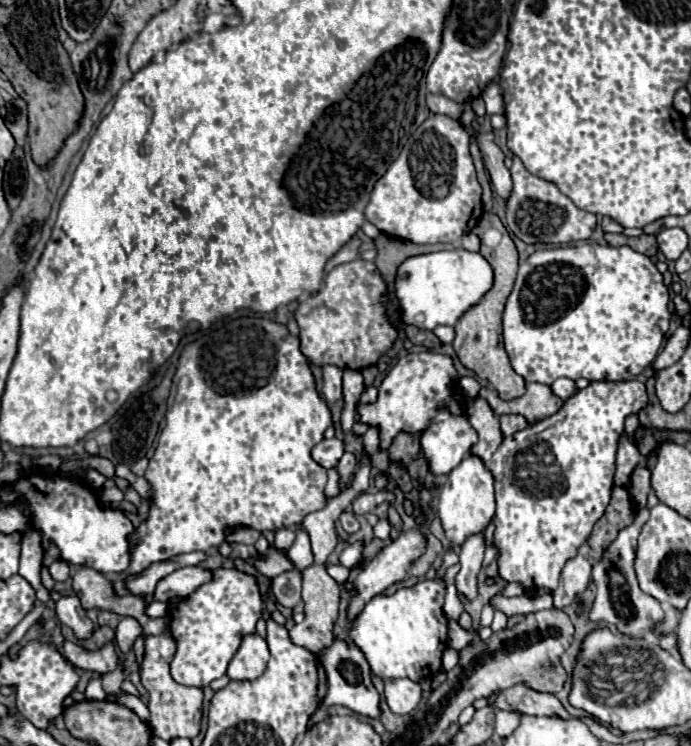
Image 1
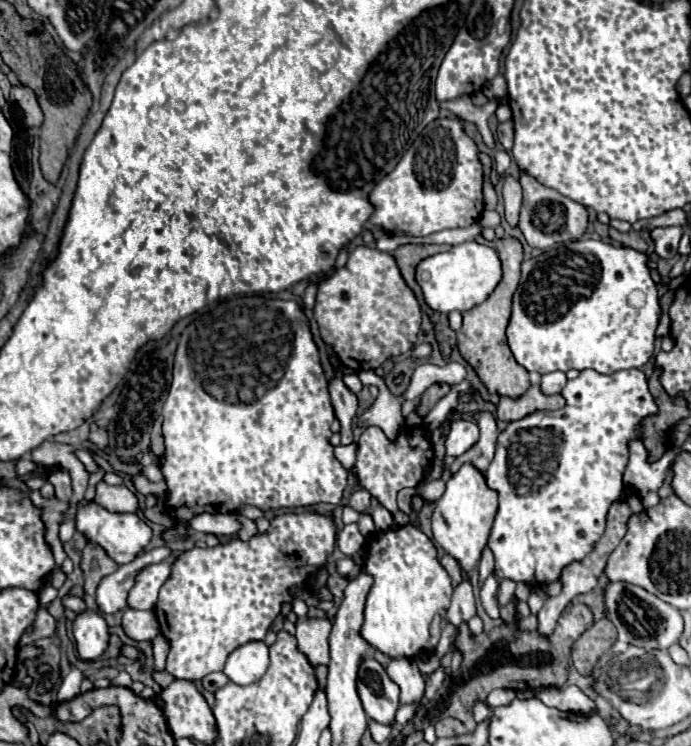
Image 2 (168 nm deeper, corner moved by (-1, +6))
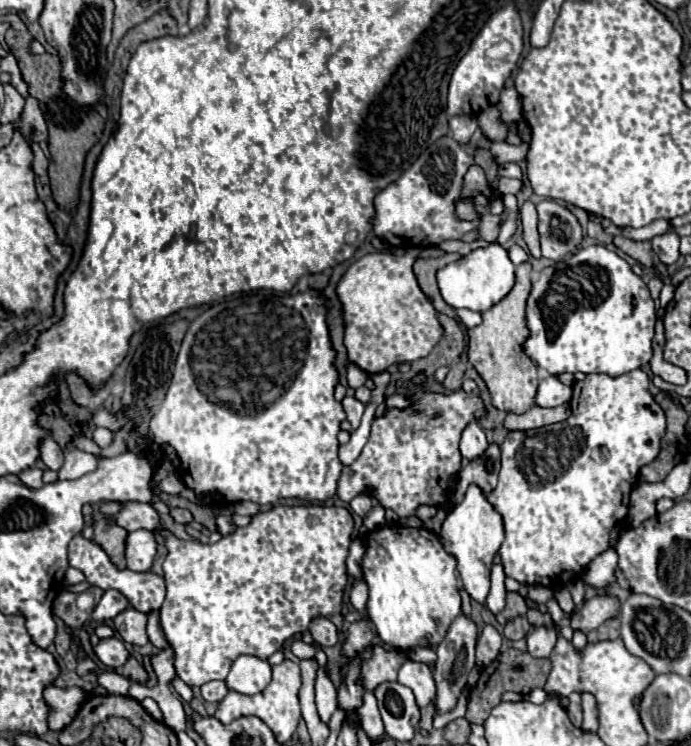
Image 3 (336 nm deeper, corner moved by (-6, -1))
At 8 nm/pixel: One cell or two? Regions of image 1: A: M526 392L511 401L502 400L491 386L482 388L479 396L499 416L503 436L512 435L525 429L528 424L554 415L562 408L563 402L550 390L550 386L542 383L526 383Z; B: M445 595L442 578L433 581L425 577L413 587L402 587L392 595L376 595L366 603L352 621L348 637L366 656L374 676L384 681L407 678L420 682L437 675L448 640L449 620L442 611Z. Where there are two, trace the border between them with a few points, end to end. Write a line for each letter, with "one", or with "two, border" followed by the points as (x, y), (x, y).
A: two, border (499, 416), (504, 413), (520, 414), (528, 423)
B: one

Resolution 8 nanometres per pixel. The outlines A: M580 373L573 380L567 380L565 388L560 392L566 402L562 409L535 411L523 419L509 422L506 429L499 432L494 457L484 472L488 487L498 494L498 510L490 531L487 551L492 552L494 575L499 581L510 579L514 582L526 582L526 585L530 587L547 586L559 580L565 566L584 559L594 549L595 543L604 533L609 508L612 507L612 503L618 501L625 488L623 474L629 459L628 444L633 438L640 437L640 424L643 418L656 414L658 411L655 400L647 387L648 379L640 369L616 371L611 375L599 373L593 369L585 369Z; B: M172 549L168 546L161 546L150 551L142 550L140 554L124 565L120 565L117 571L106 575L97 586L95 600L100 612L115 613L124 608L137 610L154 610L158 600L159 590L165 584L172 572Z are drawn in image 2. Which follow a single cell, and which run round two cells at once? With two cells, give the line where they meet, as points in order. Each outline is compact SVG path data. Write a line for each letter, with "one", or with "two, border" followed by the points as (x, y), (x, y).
A: one
B: two, border (169, 560), (148, 564), (136, 575), (127, 596), (128, 607)

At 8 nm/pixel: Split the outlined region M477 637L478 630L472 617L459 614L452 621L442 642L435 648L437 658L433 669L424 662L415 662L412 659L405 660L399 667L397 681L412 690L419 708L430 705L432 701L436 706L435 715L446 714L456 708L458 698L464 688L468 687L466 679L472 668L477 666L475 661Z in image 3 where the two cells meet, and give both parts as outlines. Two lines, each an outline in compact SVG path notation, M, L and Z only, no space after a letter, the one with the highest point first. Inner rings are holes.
M459 614L449 626L446 636L435 648L436 660L433 667L433 678L436 685L434 705L436 706L435 715L452 712L456 708L458 698L464 688L467 688L468 675L472 668L476 667L475 646L477 644L478 630L472 617Z
M412 659L405 660L399 667L397 681L412 690L419 708L424 708L434 701L436 685L433 669L428 664Z

